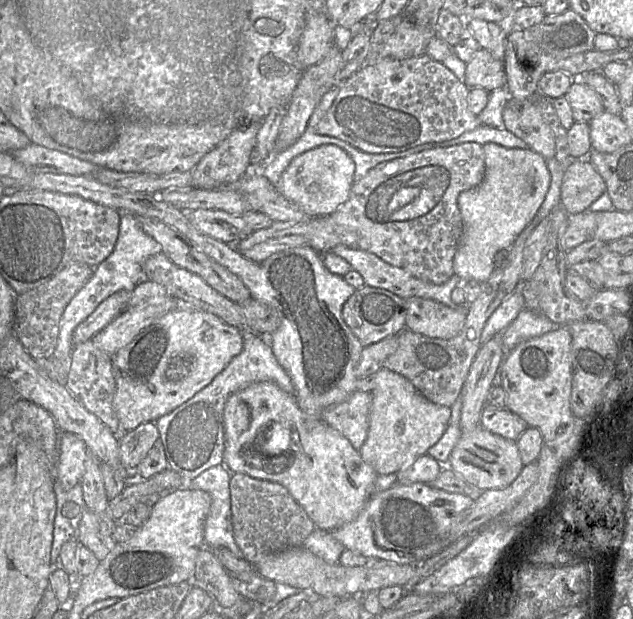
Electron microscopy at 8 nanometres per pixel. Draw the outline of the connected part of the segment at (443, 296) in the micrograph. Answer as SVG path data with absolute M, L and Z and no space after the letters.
M339 245L331 251L337 256L345 259L351 265L353 270L359 272L364 279L365 285L367 286L387 290L403 299L420 297L435 300L453 309L465 308L468 310L469 308L470 304L463 303L461 305L457 305L451 300L451 292L453 289L463 283L463 281L455 274L447 282L435 285L433 283L418 279L399 267L386 263L378 256L370 252L350 249L344 245Z

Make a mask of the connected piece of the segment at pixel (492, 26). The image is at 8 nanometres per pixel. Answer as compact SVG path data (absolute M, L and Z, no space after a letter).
M471 19L466 21L466 27L470 29L480 48L488 50L495 59L504 61L508 33L503 30L499 23Z

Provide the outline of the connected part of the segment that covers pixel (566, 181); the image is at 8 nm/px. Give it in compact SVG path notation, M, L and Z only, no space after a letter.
M574 159L564 169L560 206L570 215L588 210L606 191L604 179L587 159Z

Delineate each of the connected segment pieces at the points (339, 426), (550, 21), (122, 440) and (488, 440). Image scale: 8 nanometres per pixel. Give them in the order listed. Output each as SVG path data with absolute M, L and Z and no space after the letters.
M355 391L347 400L328 406L321 418L359 451L367 438L372 401L370 392Z
M572 9L558 15L546 15L542 22L524 29L523 33L543 53L557 60L593 50L596 35Z
M146 422L119 436L120 459L131 481L137 480L139 464L158 439L159 432L154 422Z
M478 425L474 430L461 434L453 450L451 451L446 466L452 469L456 474L470 484L485 491L502 489L509 486L518 477L524 467L524 464L522 463L516 441L503 438L502 436L494 434Z

